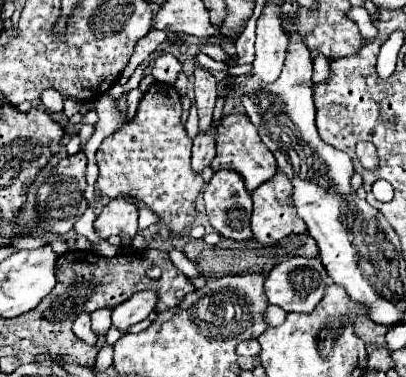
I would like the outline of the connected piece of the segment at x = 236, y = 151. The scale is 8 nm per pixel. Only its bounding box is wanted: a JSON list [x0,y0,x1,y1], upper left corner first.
[211,113,277,193]

